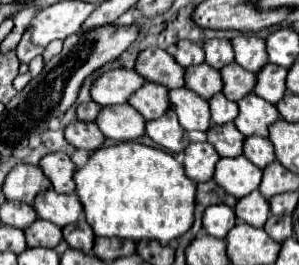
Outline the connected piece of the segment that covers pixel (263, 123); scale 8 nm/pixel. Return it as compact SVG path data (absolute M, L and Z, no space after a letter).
M247 94L247 98L241 98L237 106L239 116L235 118L235 126L243 136L267 136L267 128L279 118L277 108L255 94Z

